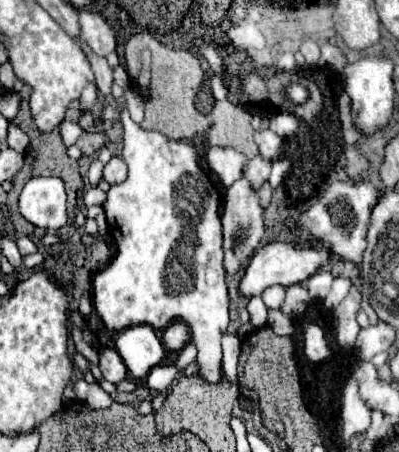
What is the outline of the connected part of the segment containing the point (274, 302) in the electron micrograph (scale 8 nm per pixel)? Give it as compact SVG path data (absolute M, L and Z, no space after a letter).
M275 285L273 288L267 288L261 298L263 298L267 308L281 308L283 296L285 296L285 290L281 286Z

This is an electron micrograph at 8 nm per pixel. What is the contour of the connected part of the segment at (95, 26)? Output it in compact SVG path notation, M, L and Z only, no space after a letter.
M81 10L79 12L79 24L81 24L81 38L99 54L107 56L111 50L115 50L115 32L107 26L107 22L95 14Z

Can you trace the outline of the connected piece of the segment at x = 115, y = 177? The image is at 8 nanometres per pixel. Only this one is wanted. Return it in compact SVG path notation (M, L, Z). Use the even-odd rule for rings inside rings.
M113 156L105 168L103 168L103 178L109 182L109 184L119 184L121 180L125 180L127 176L127 168L125 168L125 162L117 156Z

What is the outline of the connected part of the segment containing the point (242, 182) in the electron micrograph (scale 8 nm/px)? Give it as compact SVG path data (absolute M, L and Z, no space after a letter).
M241 176L225 190L221 224L223 224L225 270L227 274L235 274L241 268L241 264L253 256L253 252L259 248L259 242L263 238L263 208L259 204L259 194L245 176Z

